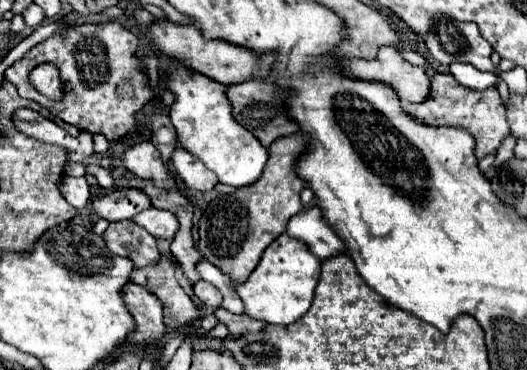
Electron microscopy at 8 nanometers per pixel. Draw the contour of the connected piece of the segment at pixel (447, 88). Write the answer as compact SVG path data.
M436 74L432 78L432 92L424 104L408 104L410 116L422 120L426 124L448 124L466 128L476 140L476 158L484 158L486 154L496 154L498 146L510 134L508 120L504 116L504 102L496 88L486 88L484 92L476 92L470 88L462 88L456 84L452 74Z

